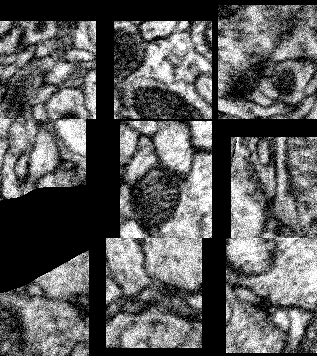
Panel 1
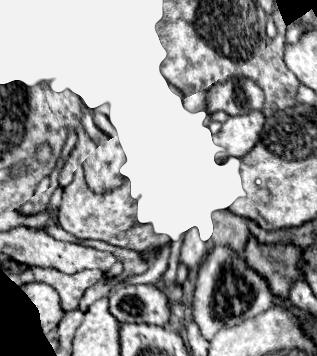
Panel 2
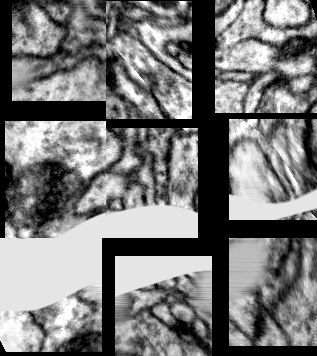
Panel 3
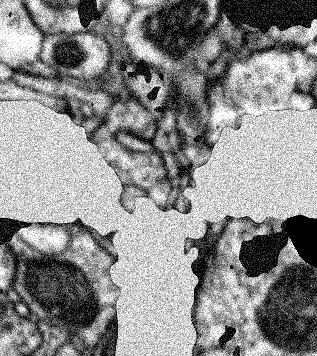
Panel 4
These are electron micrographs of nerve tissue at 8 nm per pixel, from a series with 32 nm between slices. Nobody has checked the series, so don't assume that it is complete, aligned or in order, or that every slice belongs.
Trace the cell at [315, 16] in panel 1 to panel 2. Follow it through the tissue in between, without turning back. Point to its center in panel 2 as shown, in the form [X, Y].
[238, 95]

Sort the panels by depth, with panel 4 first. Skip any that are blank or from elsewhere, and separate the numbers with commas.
4, 3, 2, 1

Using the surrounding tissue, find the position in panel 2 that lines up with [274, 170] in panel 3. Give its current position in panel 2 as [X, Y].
[82, 176]

